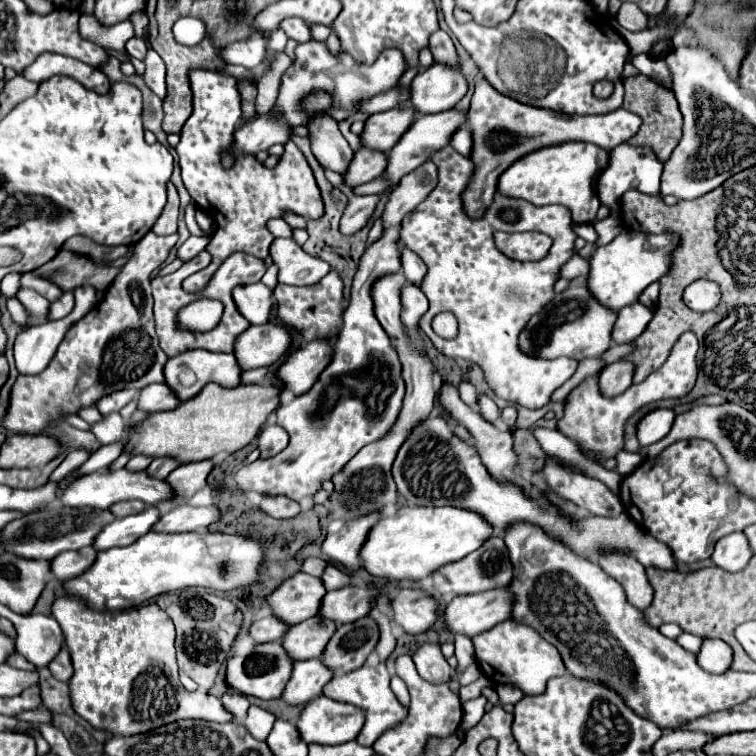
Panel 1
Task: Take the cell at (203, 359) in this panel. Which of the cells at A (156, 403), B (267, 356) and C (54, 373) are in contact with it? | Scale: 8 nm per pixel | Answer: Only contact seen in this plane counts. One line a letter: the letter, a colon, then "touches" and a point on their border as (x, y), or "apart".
A: touches (172, 391)
B: touches (236, 362)
C: touches (163, 369)

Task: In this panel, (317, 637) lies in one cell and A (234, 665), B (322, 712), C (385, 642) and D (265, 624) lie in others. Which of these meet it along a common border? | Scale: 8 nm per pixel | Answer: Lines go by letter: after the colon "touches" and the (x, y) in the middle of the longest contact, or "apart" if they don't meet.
A: touches (285, 652)
B: apart
C: apart
D: touches (283, 633)

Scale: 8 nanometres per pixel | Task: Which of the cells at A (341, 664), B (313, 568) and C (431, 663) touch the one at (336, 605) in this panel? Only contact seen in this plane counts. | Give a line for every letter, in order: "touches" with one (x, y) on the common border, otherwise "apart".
A: touches (352, 621)
B: apart
C: apart

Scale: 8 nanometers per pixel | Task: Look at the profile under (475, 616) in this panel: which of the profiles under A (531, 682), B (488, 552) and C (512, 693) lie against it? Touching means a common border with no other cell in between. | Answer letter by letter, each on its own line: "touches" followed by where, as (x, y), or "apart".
A: touches (490, 628)
B: touches (478, 592)
C: apart

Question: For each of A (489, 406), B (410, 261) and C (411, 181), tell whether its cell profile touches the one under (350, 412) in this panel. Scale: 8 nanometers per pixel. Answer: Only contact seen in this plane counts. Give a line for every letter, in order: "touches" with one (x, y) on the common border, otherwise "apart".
A: apart
B: touches (399, 256)
C: touches (392, 227)

